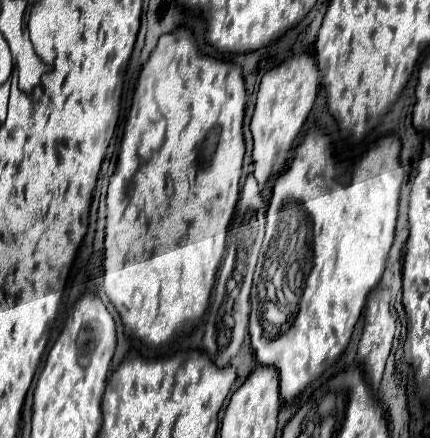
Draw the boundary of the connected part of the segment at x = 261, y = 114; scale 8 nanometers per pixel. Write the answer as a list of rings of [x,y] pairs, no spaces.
[[[307,52],[295,54],[287,58],[277,68],[269,70],[259,84],[255,112],[251,118],[251,134],[253,134],[253,162],[255,162],[255,178],[259,186],[263,186],[275,170],[285,166],[285,160],[291,152],[291,146],[307,120],[309,110],[313,108],[315,96],[319,90],[319,68],[315,58]]]

